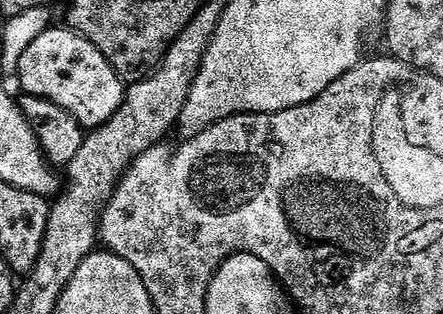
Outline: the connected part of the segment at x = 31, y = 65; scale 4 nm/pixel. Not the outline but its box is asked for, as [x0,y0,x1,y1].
[16,25,126,128]

